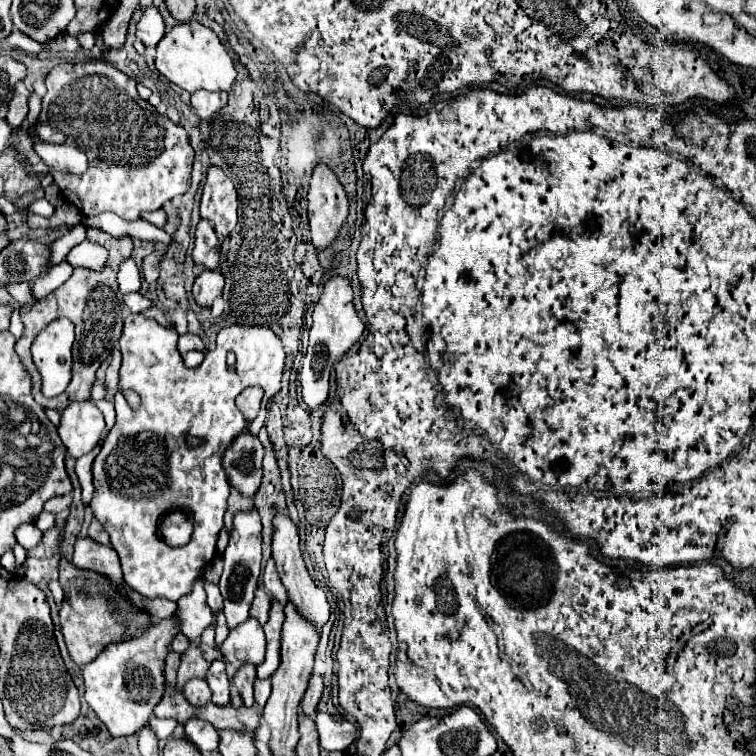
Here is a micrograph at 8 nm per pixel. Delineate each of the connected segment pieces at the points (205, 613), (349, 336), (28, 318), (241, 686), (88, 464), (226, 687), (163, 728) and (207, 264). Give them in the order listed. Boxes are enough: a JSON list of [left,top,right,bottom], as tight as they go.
[[174,577,214,645],[298,275,364,409],[16,227,132,411],[232,663,256,707],[76,443,100,507],[206,661,230,705],[148,717,178,739],[192,219,220,271]]

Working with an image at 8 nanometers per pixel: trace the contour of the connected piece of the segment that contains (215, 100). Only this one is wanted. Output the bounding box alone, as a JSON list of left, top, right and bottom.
[192,91,226,119]

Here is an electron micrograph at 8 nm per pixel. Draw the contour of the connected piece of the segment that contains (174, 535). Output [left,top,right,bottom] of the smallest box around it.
[160,507,194,547]

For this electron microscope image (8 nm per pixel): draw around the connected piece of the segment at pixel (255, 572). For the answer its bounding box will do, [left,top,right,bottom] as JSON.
[220,509,262,627]

